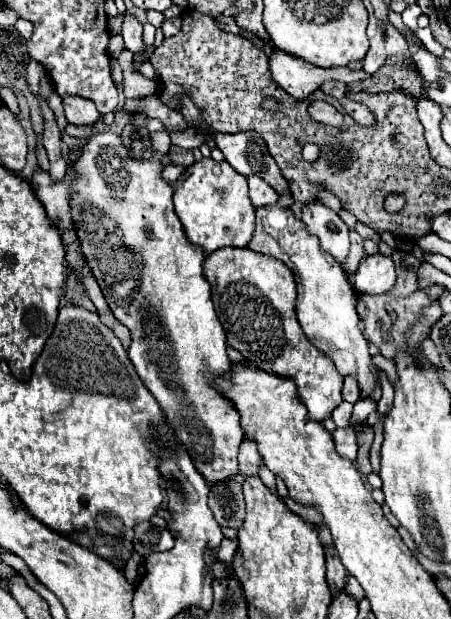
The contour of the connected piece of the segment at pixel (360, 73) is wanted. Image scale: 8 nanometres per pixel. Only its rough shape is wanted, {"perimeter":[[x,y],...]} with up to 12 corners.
{"perimeter":[[272,50],[272,80],[304,100],[326,80],[352,84],[364,70],[312,66],[284,50]]}

